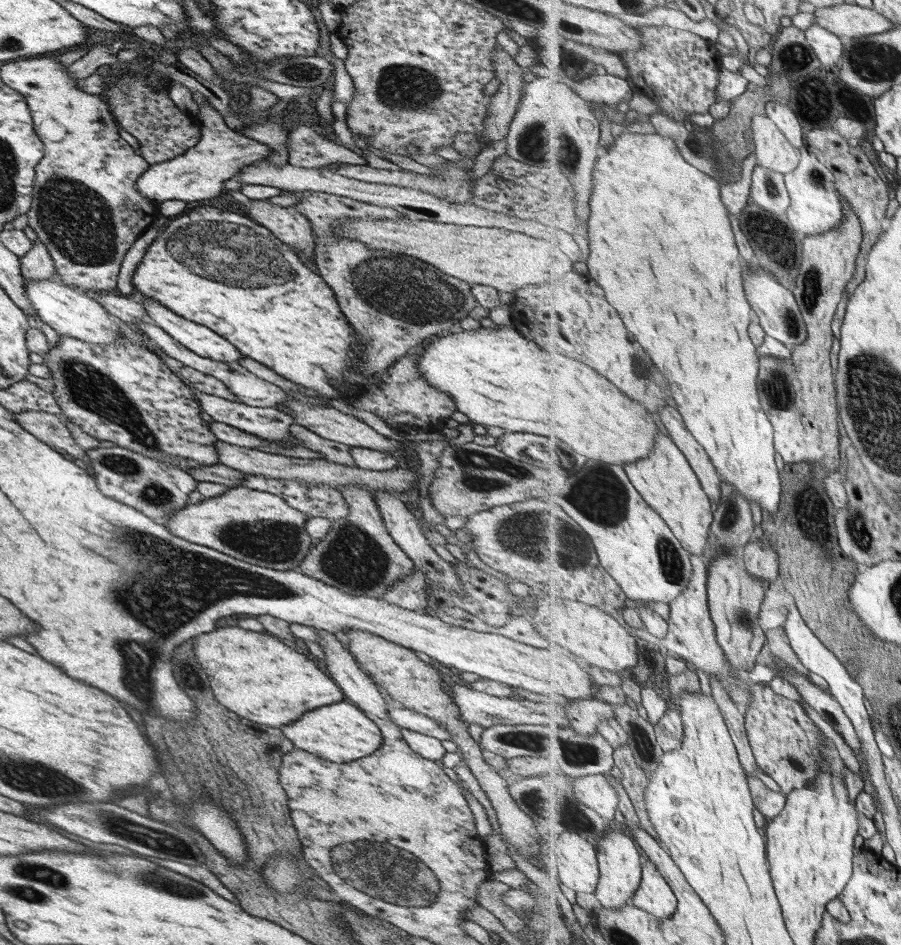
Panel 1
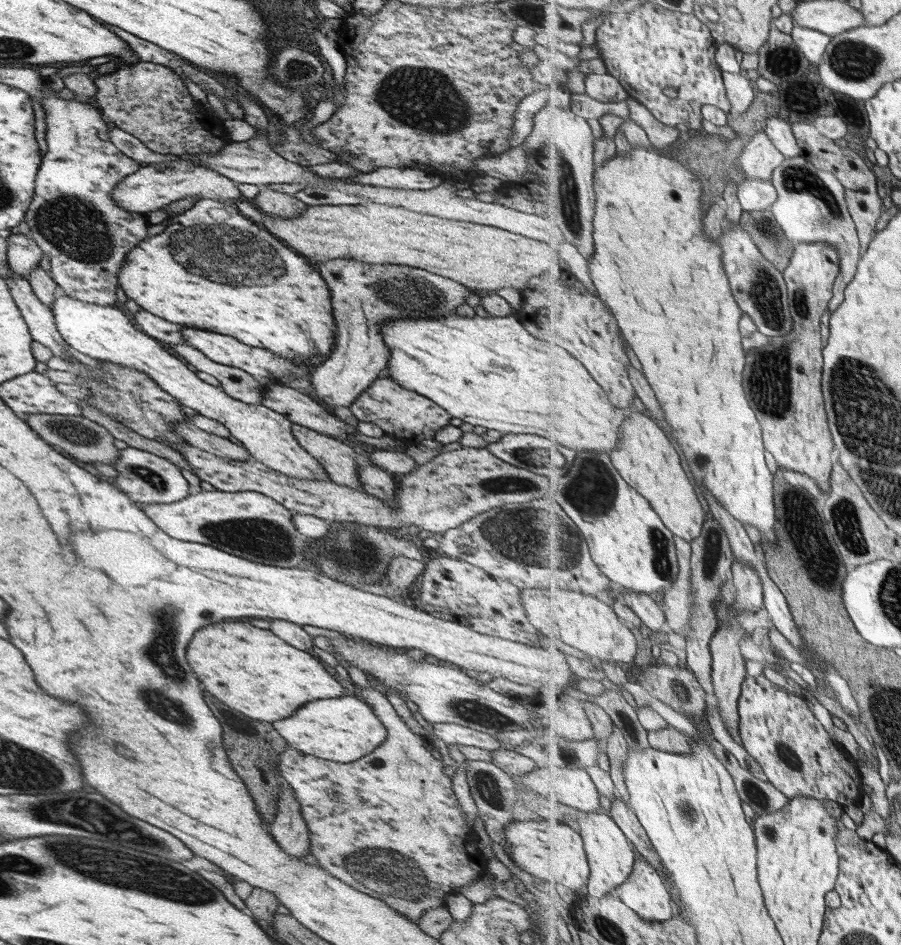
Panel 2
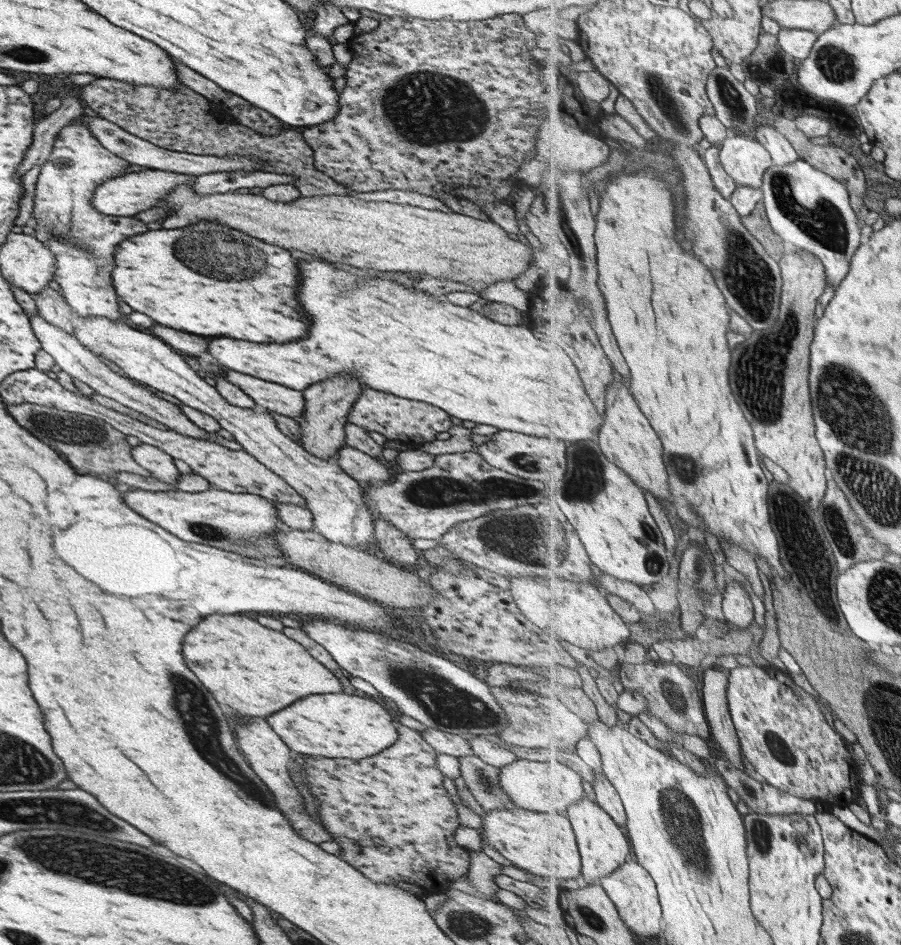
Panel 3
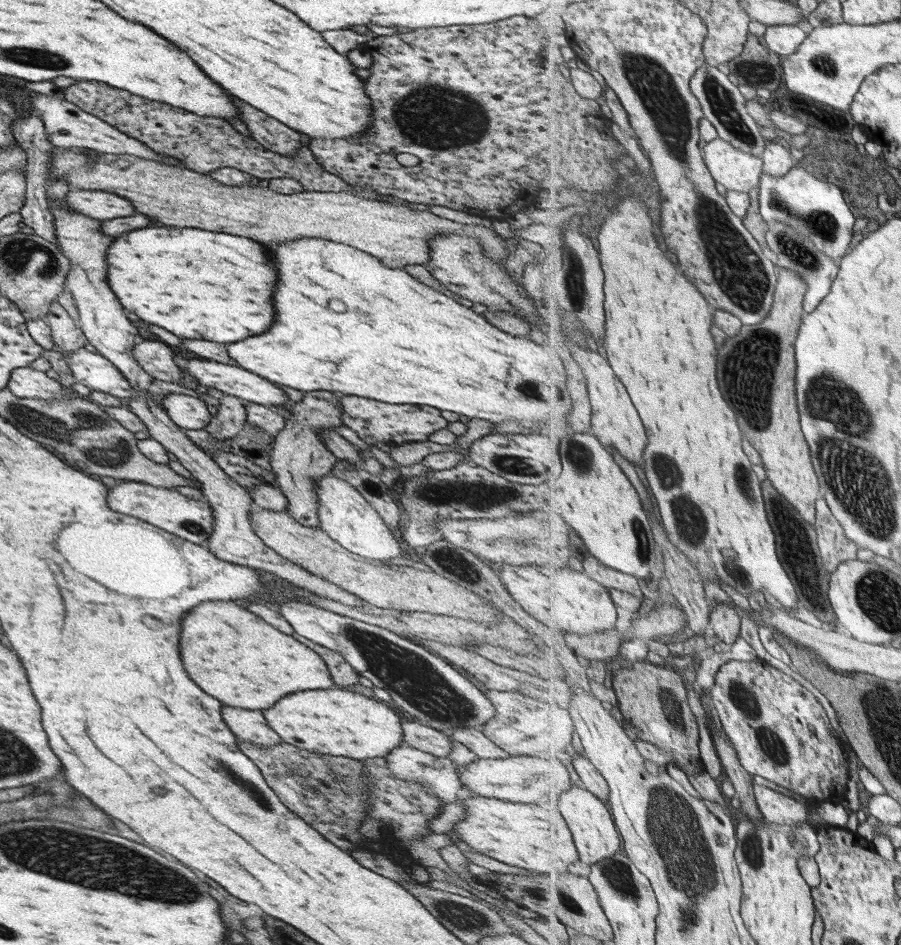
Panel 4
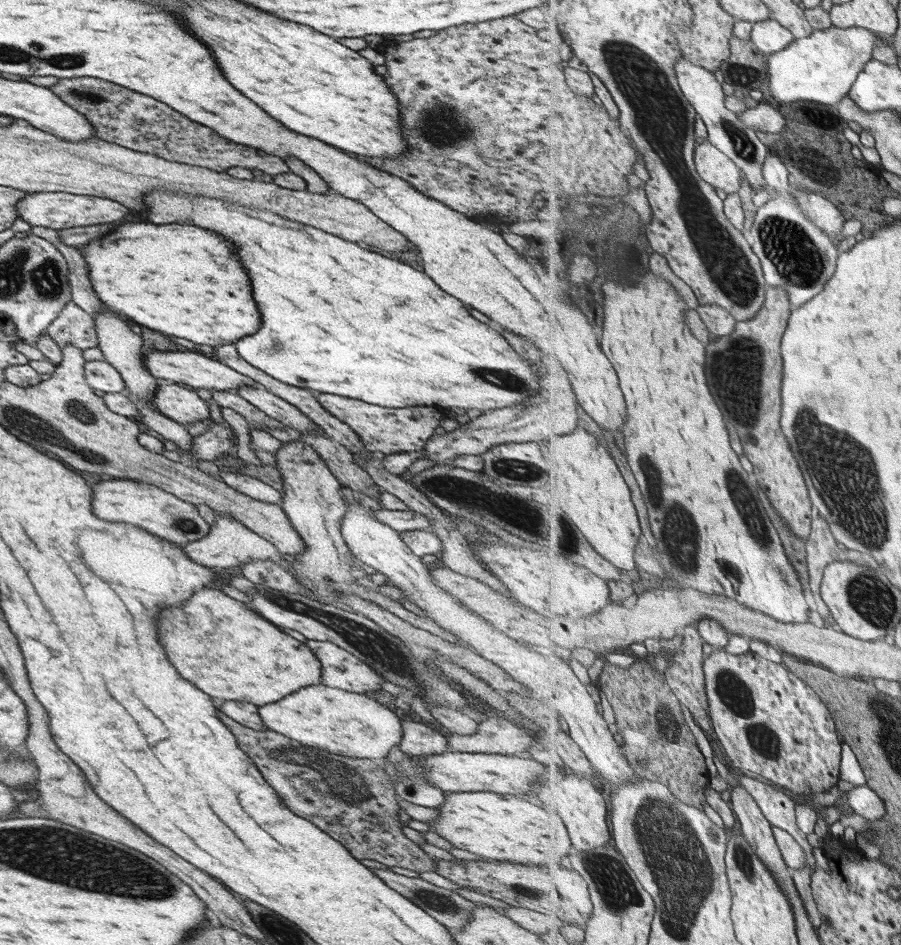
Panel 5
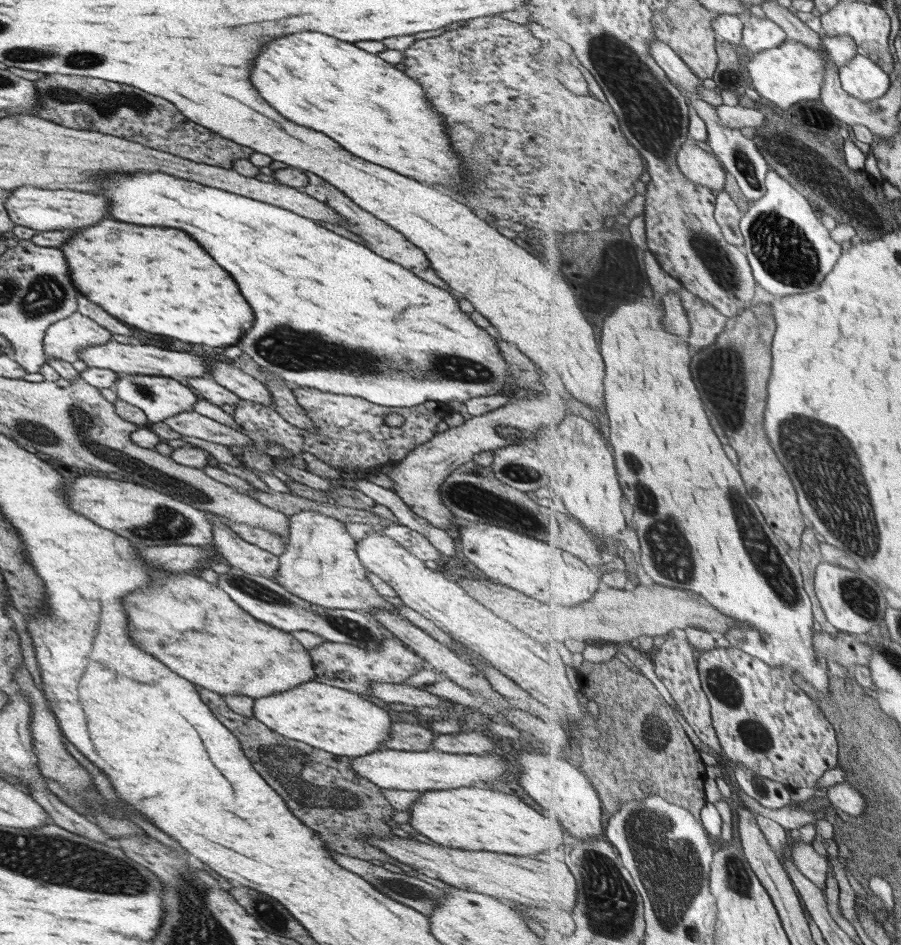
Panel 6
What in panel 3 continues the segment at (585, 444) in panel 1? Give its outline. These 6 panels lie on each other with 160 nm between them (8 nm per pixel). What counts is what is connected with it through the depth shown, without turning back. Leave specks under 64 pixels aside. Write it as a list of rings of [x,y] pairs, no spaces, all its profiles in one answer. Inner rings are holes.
[[[317,258],[311,262],[303,262],[299,264],[299,292],[297,298],[301,302],[301,306],[305,308],[307,316],[309,316],[309,334],[297,342],[287,342],[287,344],[255,344],[255,342],[241,342],[241,340],[233,340],[233,338],[207,338],[206,352],[209,356],[213,356],[221,366],[225,369],[234,370],[241,374],[251,375],[253,378],[260,378],[267,382],[286,386],[287,388],[302,391],[307,386],[315,384],[315,382],[325,381],[329,376],[341,374],[341,372],[353,372],[357,374],[359,382],[367,388],[380,390],[395,394],[401,398],[409,398],[409,400],[421,400],[427,404],[436,406],[444,410],[449,416],[455,416],[459,420],[471,420],[471,422],[479,422],[479,424],[487,424],[487,426],[495,426],[497,430],[511,430],[511,432],[521,432],[521,434],[531,434],[531,436],[539,436],[539,438],[561,438],[567,442],[582,442],[583,440],[593,440],[593,432],[595,436],[599,434],[604,423],[604,415],[602,415],[593,400],[589,398],[587,389],[573,360],[569,358],[569,354],[561,348],[561,346],[547,346],[547,342],[539,342],[527,328],[523,328],[523,324],[517,326],[507,326],[499,324],[490,318],[478,314],[475,310],[468,307],[457,306],[448,303],[446,300],[429,300],[429,296],[423,296],[421,292],[415,292],[415,289],[409,290],[407,286],[399,286],[395,282],[387,282],[387,280],[379,280],[377,277],[359,278],[355,274],[349,274],[345,270],[335,268],[335,264],[329,264],[328,260]]]

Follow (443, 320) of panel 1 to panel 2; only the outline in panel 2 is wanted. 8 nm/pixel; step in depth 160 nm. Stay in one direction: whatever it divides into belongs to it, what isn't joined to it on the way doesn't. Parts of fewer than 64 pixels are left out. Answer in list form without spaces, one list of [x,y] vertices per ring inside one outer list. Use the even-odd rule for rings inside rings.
[[[334,258],[328,261],[320,261],[317,268],[317,272],[323,276],[327,288],[331,290],[331,306],[333,306],[333,316],[335,316],[335,324],[337,324],[337,338],[335,338],[335,350],[329,354],[329,358],[327,358],[323,364],[319,364],[313,372],[310,372],[309,380],[312,386],[312,393],[316,394],[315,400],[329,412],[334,406],[348,407],[351,405],[353,400],[358,397],[358,394],[361,394],[367,386],[375,380],[375,376],[385,368],[385,364],[387,364],[387,346],[383,346],[383,340],[381,340],[381,334],[379,334],[379,326],[381,326],[383,322],[387,322],[389,318],[391,318],[391,320],[393,320],[393,318],[443,318],[444,316],[448,316],[448,314],[454,314],[456,308],[465,302],[466,295],[470,294],[470,290],[466,286],[463,286],[454,280],[443,278],[436,274],[428,273],[423,269],[416,269],[415,267],[384,264],[372,265],[359,262],[355,259]]]

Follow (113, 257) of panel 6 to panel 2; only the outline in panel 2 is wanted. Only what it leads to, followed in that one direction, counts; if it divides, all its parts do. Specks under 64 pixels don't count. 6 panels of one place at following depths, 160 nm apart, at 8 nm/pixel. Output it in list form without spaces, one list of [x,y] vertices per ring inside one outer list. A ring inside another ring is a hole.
[[[211,199],[198,200],[181,214],[169,216],[164,223],[163,232],[141,240],[125,256],[125,262],[119,268],[116,280],[125,296],[129,296],[133,302],[137,302],[137,306],[147,310],[149,314],[155,314],[173,324],[181,324],[185,328],[201,328],[217,334],[227,334],[243,342],[245,346],[271,350],[281,358],[297,362],[313,360],[315,356],[327,356],[333,346],[335,324],[331,318],[329,292],[323,280],[319,278],[319,273],[311,268],[306,258],[279,239],[273,238],[265,230],[259,230],[256,224],[239,214],[231,203]],[[249,272],[257,272],[259,278],[255,281],[249,279]],[[237,276],[247,276],[242,281],[242,285],[247,288],[233,286],[233,280]]]

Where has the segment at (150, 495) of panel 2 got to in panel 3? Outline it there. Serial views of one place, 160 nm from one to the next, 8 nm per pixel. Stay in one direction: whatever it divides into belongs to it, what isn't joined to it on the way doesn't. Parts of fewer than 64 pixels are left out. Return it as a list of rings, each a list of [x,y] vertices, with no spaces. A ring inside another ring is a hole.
[[[144,443],[131,449],[131,459],[145,471],[170,486],[176,486],[177,477],[180,475],[175,469],[173,459],[169,454]]]

